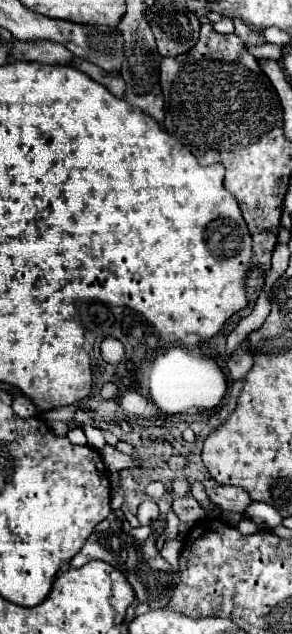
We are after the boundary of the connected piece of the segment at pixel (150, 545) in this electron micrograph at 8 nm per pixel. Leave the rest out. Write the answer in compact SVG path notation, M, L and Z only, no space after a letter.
M117 529L117 531L105 531L105 533L91 533L91 537L87 539L87 543L83 545L83 549L73 557L73 561L69 563L71 567L83 567L85 563L93 561L93 559L99 559L99 561L105 561L109 565L113 565L117 571L121 571L129 583L133 585L135 593L137 593L137 599L139 603L147 603L151 609L161 609L161 607L167 607L171 595L173 595L173 589L177 587L177 581L175 581L175 571L173 567L161 557L161 553L157 551L157 539L155 539L155 533L151 533L145 543L139 543L133 535Z

